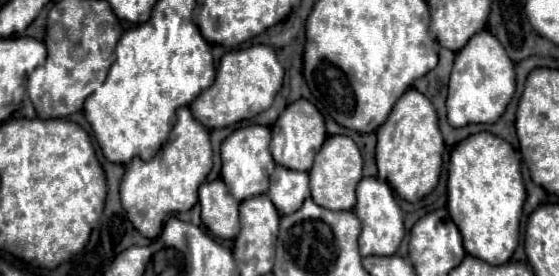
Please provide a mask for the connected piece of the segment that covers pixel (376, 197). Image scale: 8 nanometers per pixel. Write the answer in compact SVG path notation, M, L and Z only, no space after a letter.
M364 177L356 187L356 197L358 203L354 207L354 213L362 221L362 233L358 239L360 255L394 255L404 237L404 217L394 199L392 187L376 177Z

